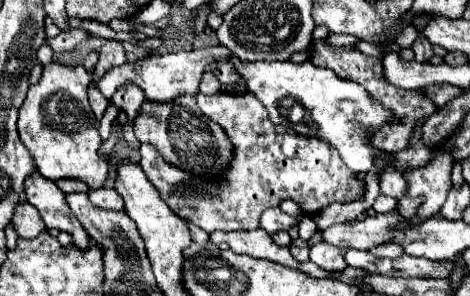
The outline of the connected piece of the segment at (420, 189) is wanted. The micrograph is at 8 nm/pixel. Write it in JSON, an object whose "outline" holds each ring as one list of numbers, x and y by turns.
{"outline":[[448,152,436,154,428,166,420,170,406,172,408,180,408,196,424,196,424,204,418,210,418,218,412,220,412,224,424,222,430,216,436,216,442,208,448,190,452,188,450,170,452,170,454,158]]}

